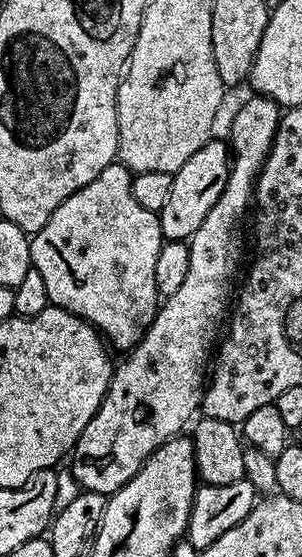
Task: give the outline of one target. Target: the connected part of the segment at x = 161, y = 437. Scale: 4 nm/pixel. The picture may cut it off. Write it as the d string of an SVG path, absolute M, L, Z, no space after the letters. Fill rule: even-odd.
M250 96L250 99L239 108L234 114L234 119L230 122L230 138L228 137L228 145L232 155L230 159L230 171L228 172L228 184L224 184L224 192L220 192L220 200L216 200L216 204L212 204L212 212L208 212L208 216L204 216L204 224L200 224L200 228L196 228L196 232L188 240L190 247L188 276L184 279L184 284L176 292L172 292L170 297L159 305L158 314L154 317L154 323L148 328L148 332L142 338L142 343L134 347L125 355L126 358L122 363L117 363L116 369L113 371L110 387L104 396L104 400L100 404L100 408L96 412L96 416L92 416L92 420L88 420L88 424L84 428L84 432L80 432L80 436L76 440L72 457L68 462L68 469L72 476L78 482L82 490L91 490L97 494L105 494L107 496L115 494L124 484L128 484L128 480L132 480L132 476L136 476L136 472L140 472L140 468L148 460L148 456L156 448L160 448L169 438L179 437L183 433L182 430L188 423L199 413L202 405L202 392L208 382L208 367L212 362L212 351L215 349L216 343L220 338L220 326L218 330L218 318L225 319L228 314L228 298L226 302L226 285L234 278L234 273L238 270L238 241L241 240L242 221L247 221L248 211L252 206L252 199L254 196L254 186L258 182L258 173L262 170L264 160L268 156L268 152L274 143L276 136L276 128L278 127L278 120L280 117L280 107L278 103L271 100L271 98L264 98L261 96Z

